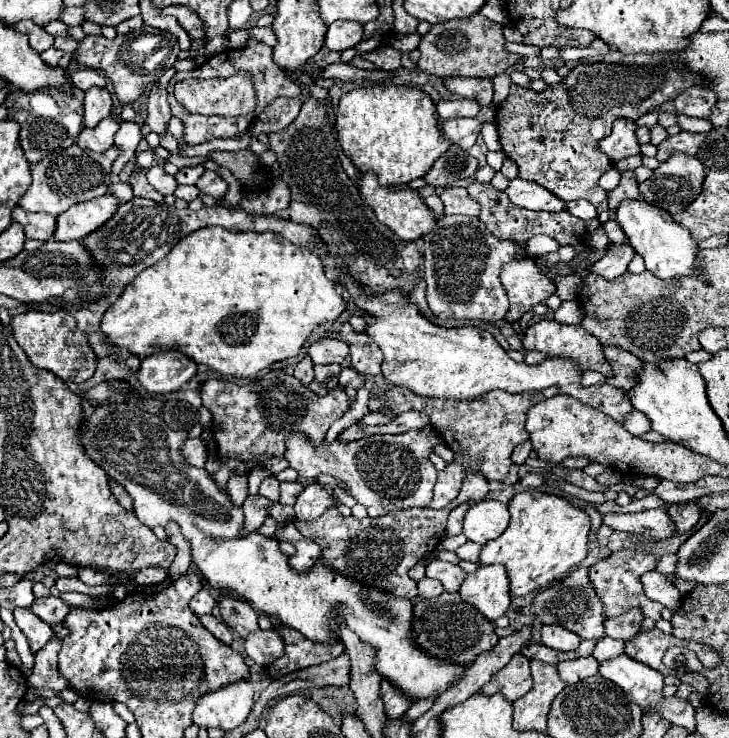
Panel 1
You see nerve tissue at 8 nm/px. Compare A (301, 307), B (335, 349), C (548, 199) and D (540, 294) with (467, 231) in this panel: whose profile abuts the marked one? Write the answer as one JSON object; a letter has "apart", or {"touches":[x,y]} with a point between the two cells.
{"A":"apart","B":"apart","C":"apart","D":{"touches":[504,287]}}

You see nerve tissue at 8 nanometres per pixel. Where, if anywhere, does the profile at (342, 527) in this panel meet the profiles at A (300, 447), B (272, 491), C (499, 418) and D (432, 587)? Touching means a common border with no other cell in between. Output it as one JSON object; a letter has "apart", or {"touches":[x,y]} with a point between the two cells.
{"A":{"touches":[397,510]},"B":"apart","C":{"touches":[460,488]},"D":{"touches":[417,590]}}

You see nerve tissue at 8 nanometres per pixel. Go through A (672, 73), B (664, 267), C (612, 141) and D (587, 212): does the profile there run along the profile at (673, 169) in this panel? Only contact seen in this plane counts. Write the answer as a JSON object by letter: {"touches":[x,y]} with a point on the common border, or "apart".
{"A":"apart","B":{"touches":[657,205]},"C":"apart","D":"apart"}

